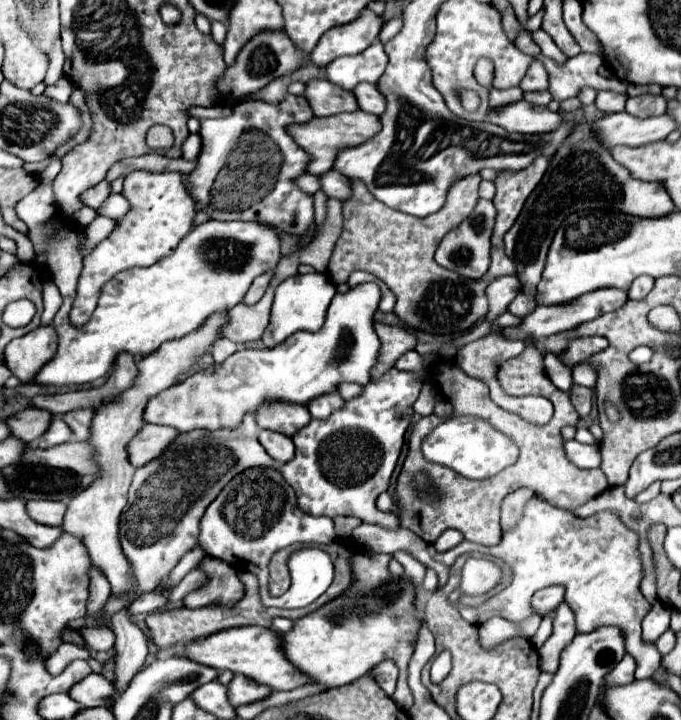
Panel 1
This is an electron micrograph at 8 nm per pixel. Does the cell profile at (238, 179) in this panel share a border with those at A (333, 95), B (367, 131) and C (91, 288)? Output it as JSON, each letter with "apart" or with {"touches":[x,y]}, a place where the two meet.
{"A":{"touches":[310,105]},"B":{"touches":[299,144]},"C":{"touches":[189,194]}}

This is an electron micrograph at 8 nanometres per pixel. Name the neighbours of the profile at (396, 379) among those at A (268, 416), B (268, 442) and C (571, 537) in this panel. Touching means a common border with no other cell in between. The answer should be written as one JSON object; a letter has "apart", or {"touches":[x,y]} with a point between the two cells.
{"A":{"touches":[303,428]},"B":{"touches":[293,452]},"C":{"touches":[381,526]}}

